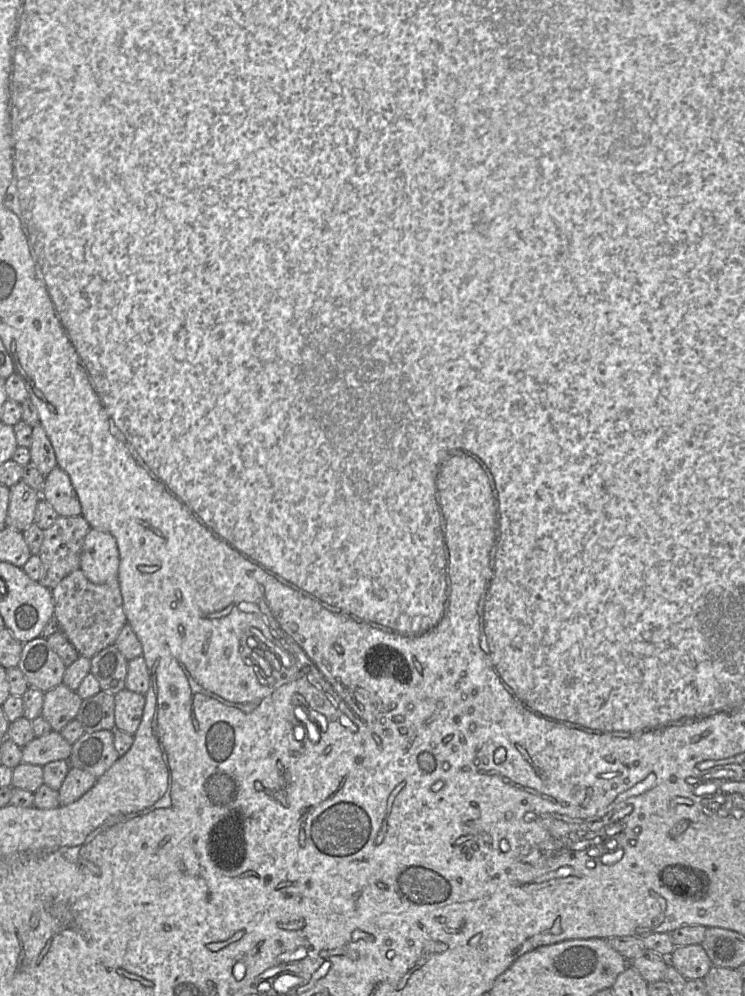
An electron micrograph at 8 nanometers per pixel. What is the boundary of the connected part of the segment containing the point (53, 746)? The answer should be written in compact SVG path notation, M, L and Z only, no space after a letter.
M52 730L44 736L35 737L22 747L22 763L44 766L52 761L68 761L71 750L72 745L63 738L61 733Z

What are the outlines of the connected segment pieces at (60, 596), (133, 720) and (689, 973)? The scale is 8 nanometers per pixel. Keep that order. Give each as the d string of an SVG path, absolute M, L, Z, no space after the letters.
M81 569L65 577L52 589L54 618L61 631L79 656L91 659L101 650L115 644L118 634L127 623L118 578L104 584L90 582Z
M124 688L114 695L115 729L134 735L142 720L145 696Z
M701 944L676 946L669 956L669 964L686 980L703 979L713 966Z

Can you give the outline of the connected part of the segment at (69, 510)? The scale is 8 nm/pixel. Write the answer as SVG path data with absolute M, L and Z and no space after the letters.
M57 466L44 477L41 497L59 516L82 515L80 501L69 476Z

